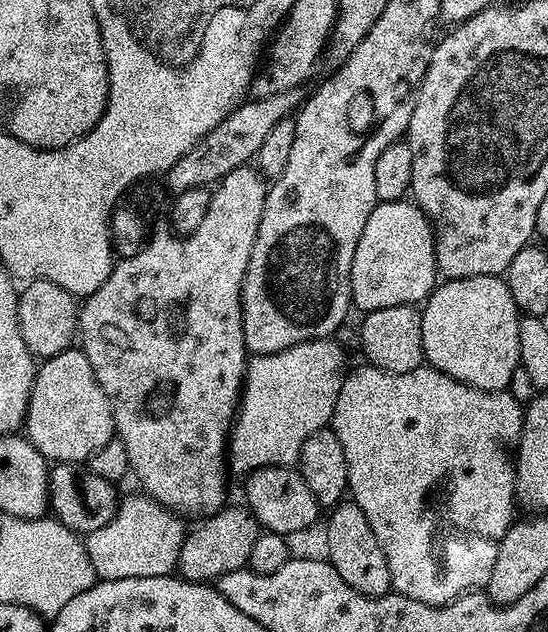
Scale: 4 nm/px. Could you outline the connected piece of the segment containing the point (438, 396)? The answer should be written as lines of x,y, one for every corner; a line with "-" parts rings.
362,363
359,369
352,369
342,378
340,395
336,397
336,411
332,415
329,428
333,429
336,439
340,439
340,447
344,447
344,463
348,463
349,496
360,507
360,511
364,511
368,527
372,527
372,535
376,535
384,551
384,559
388,559
391,590
429,605
447,605
449,601
466,593
481,590
488,583
488,575
492,575
492,566
496,564
496,551
500,551
500,539
504,539
508,527
516,520
514,466
511,454
506,454
506,444
509,441
510,444
517,442
522,435
523,402
516,400
509,391
493,393
477,389
468,383
460,383
444,375
444,371
433,369
429,363
403,373
389,373
369,363

